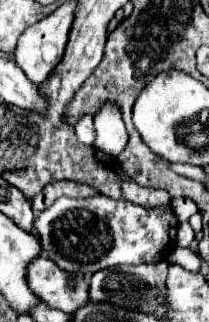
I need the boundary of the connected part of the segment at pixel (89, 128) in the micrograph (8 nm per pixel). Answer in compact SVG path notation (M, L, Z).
M89 113L81 115L79 121L75 123L75 135L77 135L77 141L81 141L83 145L93 145L93 117Z

